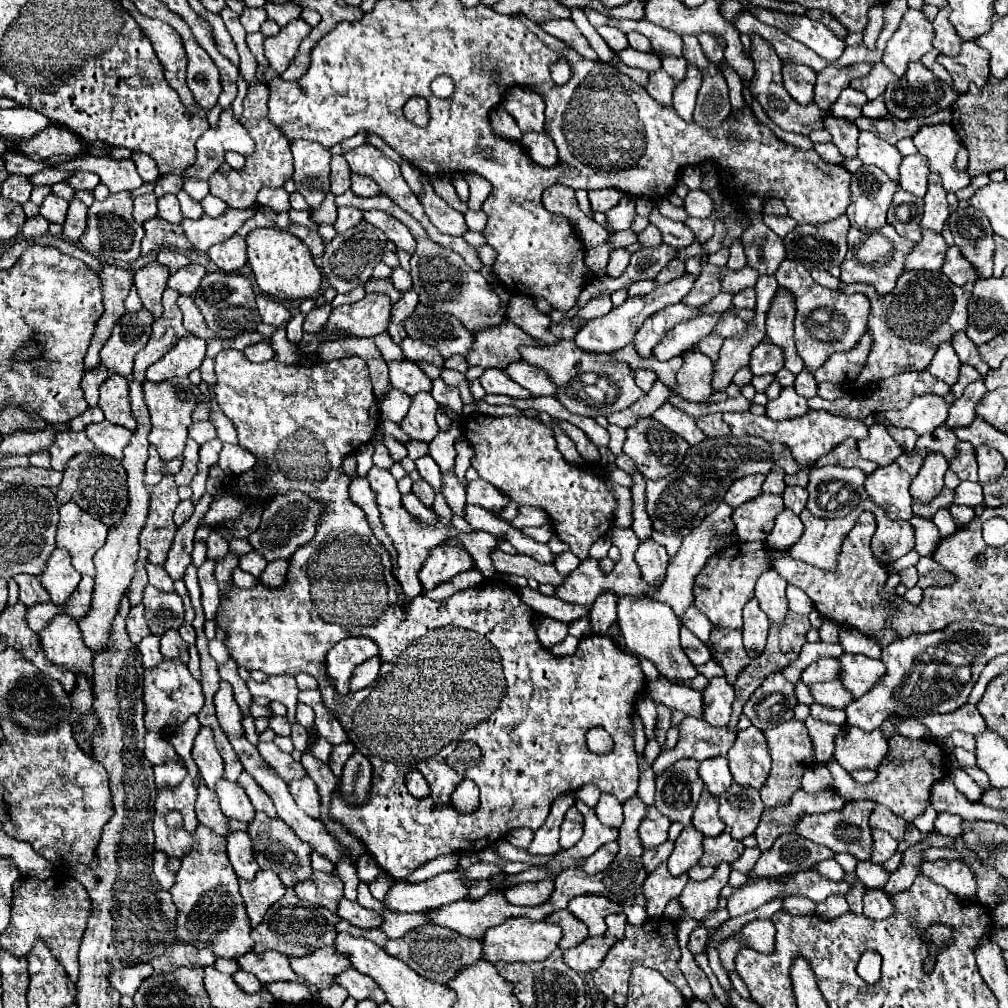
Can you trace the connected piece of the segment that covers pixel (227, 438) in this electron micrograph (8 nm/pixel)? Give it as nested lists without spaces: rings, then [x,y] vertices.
[[[212,395],[212,399],[210,399],[210,421],[212,421],[212,425],[216,427],[216,435],[218,435],[218,439],[220,439],[222,443],[232,443],[232,445],[238,443],[236,429],[234,429],[232,421],[220,411],[218,403],[214,401],[214,395]]]

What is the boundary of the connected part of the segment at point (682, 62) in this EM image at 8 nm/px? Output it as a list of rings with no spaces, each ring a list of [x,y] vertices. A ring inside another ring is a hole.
[[[656,53],[660,59],[662,59],[662,69],[674,77],[676,81],[682,81],[684,75],[686,75],[686,59],[684,57],[676,57],[676,55],[662,55],[662,53]]]

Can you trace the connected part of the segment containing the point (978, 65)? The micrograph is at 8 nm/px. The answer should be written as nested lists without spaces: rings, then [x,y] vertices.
[[[974,41],[962,43],[962,51],[956,57],[940,55],[938,63],[952,75],[952,87],[958,93],[966,93],[968,85],[974,81],[980,81],[982,85],[988,83],[990,67],[988,67],[990,55],[982,47],[978,47]]]

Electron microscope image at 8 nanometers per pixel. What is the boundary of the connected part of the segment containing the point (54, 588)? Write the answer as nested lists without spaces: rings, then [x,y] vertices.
[[[54,549],[44,571],[40,573],[42,587],[50,593],[52,603],[62,605],[78,587],[80,573],[74,571],[70,555],[64,549]]]

